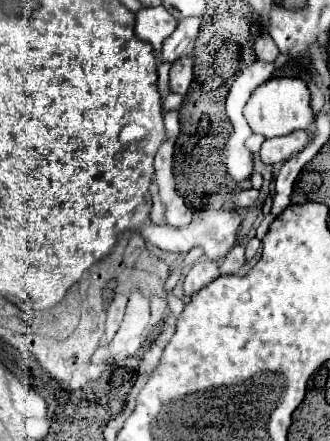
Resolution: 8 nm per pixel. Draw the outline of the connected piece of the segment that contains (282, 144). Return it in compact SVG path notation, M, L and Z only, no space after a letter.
M295 130L287 136L265 140L259 156L265 164L281 164L283 160L289 160L291 156L301 152L307 144L309 144L307 132L305 130Z

